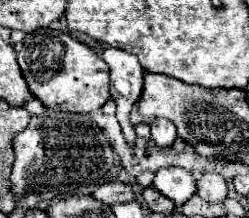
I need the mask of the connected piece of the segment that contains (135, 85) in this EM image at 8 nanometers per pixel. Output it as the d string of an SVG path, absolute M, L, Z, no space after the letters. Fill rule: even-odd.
M98 42L98 44L104 46L100 56L110 66L110 94L118 106L116 118L122 126L126 142L130 144L130 148L134 148L136 134L134 134L134 126L130 124L128 114L130 114L136 98L140 96L144 68L140 66L140 62L134 54L128 54L118 48L110 48L108 44L102 44L102 42Z

